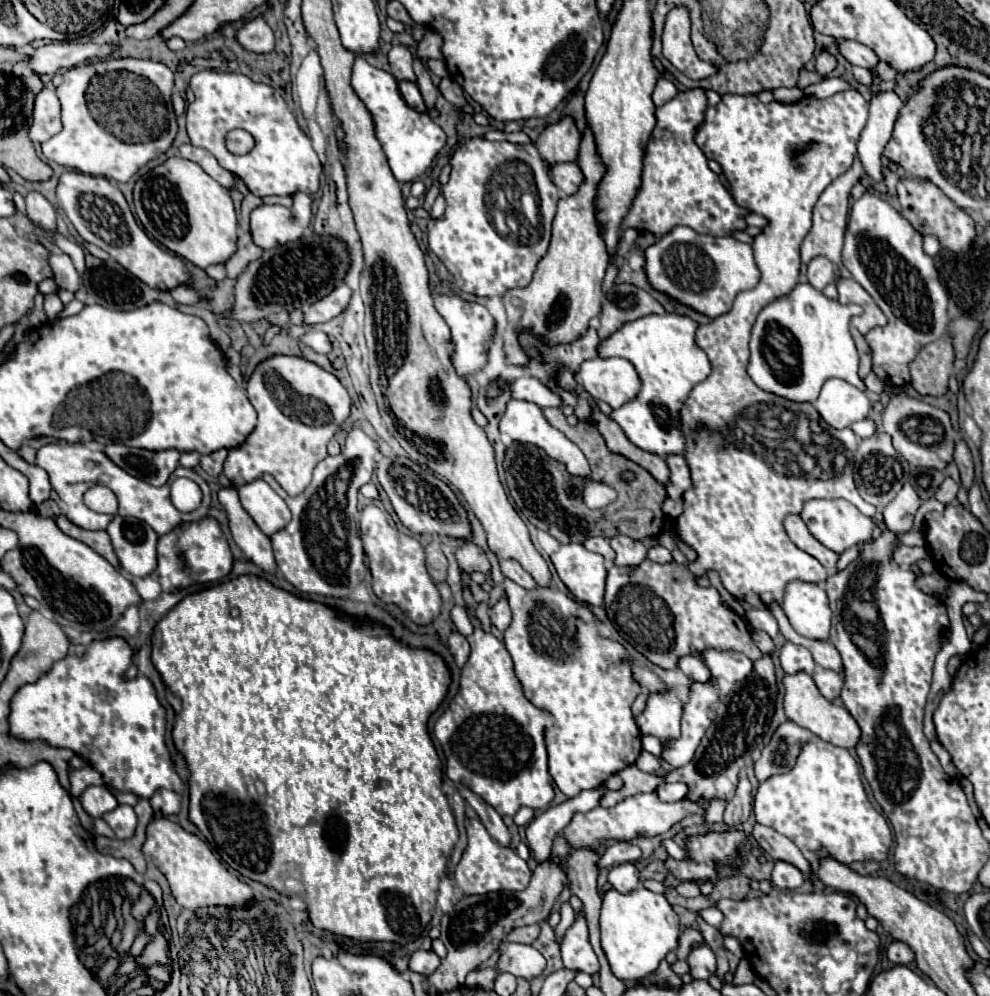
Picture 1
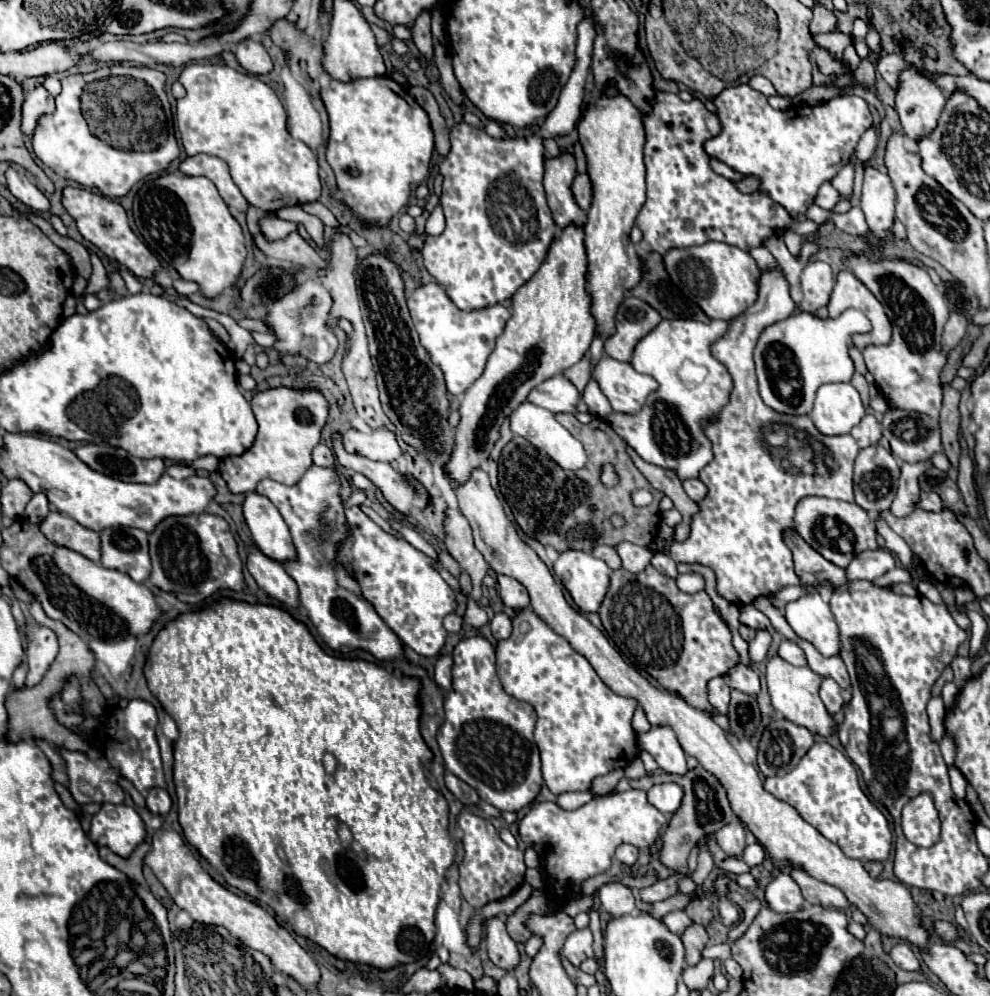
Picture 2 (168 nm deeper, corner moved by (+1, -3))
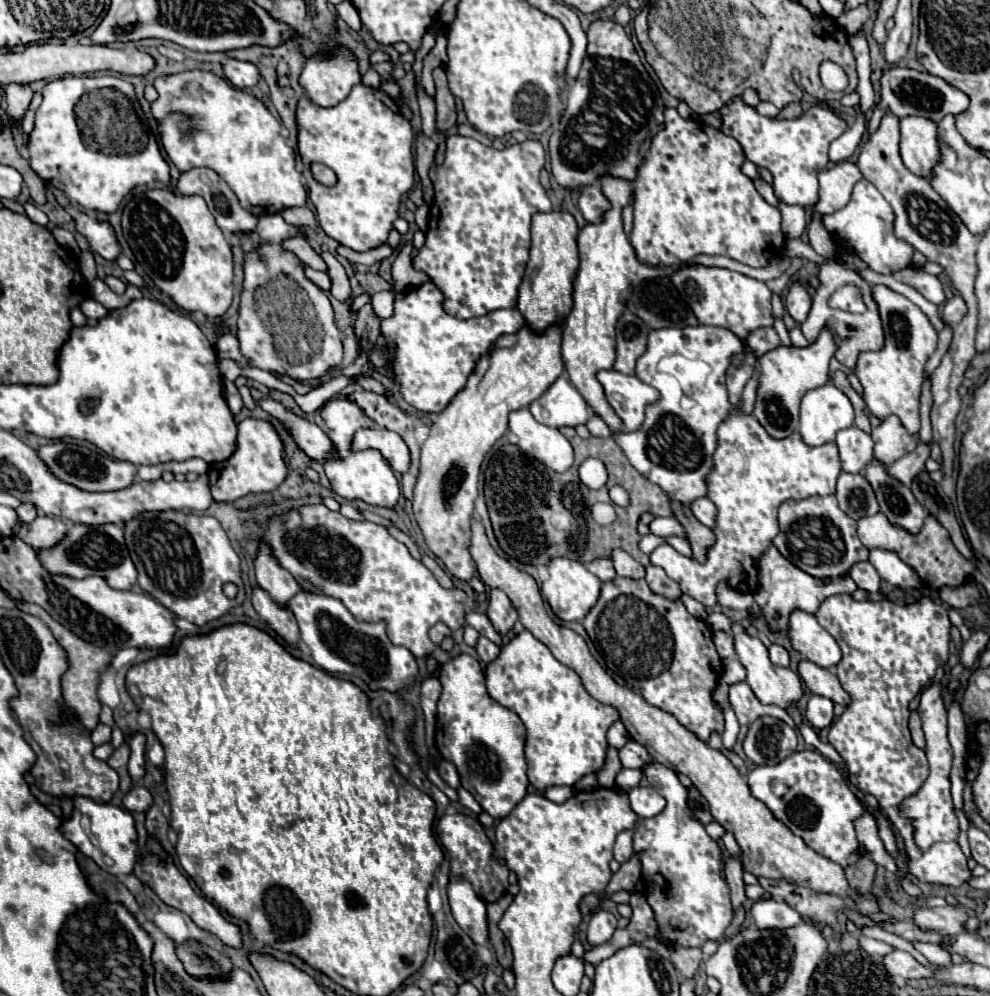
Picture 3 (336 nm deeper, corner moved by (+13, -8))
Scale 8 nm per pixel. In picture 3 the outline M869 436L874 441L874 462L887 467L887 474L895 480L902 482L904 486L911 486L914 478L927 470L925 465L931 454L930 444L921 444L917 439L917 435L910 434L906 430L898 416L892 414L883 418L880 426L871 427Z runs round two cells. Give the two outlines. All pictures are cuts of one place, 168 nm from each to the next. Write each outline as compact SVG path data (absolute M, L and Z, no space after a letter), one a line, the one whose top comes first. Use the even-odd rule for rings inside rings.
M894 414L883 418L880 426L871 427L869 436L874 441L874 462L885 467L914 451L918 444L917 435L910 434Z
M918 441L914 451L902 456L897 462L887 467L887 474L902 482L904 486L911 486L914 478L927 470L925 465L927 459L930 458L930 454L930 444L921 444Z

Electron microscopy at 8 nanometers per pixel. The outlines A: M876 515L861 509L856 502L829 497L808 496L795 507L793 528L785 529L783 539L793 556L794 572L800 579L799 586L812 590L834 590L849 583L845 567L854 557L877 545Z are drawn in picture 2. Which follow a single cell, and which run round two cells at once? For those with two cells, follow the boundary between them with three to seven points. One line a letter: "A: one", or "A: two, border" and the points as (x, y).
A: two, border (793, 527), (793, 530), (806, 543), (837, 566), (844, 568)

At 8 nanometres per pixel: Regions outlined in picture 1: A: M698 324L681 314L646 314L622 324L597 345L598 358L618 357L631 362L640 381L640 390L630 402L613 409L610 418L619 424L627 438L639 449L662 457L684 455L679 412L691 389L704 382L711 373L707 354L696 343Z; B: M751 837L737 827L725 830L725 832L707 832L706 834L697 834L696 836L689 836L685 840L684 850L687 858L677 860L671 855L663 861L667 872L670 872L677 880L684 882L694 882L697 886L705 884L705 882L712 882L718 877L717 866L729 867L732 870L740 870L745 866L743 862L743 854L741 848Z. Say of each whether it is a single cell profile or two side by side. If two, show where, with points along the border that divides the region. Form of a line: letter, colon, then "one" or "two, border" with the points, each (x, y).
A: one
B: one

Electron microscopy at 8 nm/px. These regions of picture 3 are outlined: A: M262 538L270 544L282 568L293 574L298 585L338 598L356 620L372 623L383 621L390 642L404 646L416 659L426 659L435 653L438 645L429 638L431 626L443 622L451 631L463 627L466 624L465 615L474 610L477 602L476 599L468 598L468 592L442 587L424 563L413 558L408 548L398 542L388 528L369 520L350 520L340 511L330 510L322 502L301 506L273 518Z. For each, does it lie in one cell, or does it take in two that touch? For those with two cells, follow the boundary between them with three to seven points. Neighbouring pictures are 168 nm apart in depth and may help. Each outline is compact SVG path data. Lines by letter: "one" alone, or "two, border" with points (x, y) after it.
A: one

